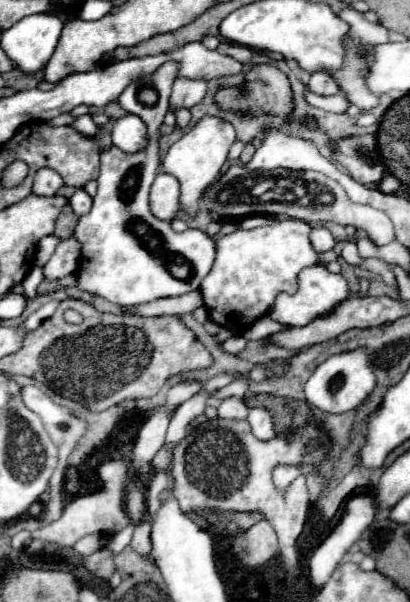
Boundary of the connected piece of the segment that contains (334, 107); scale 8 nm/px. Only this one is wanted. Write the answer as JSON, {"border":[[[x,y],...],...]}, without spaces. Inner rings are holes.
{"border":[[[305,92],[305,98],[307,98],[307,102],[311,102],[313,106],[323,108],[323,110],[329,110],[329,112],[347,112],[347,108],[351,106],[351,102],[347,100],[347,96],[343,96],[343,94],[323,98],[323,96],[317,96],[317,94],[313,94],[313,92]]]}

